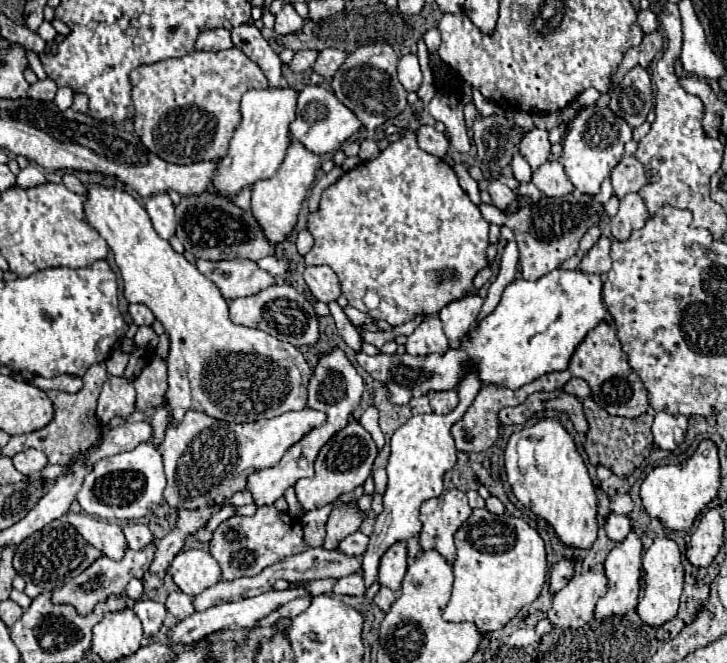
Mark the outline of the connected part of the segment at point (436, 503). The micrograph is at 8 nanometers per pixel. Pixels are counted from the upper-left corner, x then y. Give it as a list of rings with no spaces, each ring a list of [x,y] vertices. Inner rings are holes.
[[[453,488],[437,498],[421,504],[419,520],[423,530],[419,534],[419,544],[423,550],[437,550],[449,564],[455,562],[453,536],[461,524],[471,516],[471,506],[467,504],[465,492]]]

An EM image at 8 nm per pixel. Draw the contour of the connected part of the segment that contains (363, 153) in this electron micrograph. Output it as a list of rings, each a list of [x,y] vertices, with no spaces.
[[[363,140],[361,142],[361,150],[359,150],[359,158],[361,160],[373,160],[379,154],[379,146],[373,140]]]

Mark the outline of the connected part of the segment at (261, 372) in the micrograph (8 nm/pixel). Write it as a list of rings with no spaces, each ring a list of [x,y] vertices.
[[[91,186],[87,190],[87,206],[85,206],[87,222],[105,238],[109,248],[115,254],[115,262],[123,276],[123,294],[127,302],[145,304],[157,320],[165,326],[171,348],[167,356],[169,366],[169,388],[167,400],[173,410],[171,416],[175,422],[183,418],[187,410],[205,412],[217,420],[227,422],[255,422],[261,418],[275,418],[289,410],[303,410],[307,404],[307,382],[311,378],[311,368],[307,366],[299,348],[287,342],[279,342],[271,334],[257,330],[235,326],[227,314],[227,302],[219,294],[219,288],[203,276],[197,266],[189,264],[183,254],[175,254],[171,244],[159,238],[153,230],[151,218],[145,208],[125,190]]]

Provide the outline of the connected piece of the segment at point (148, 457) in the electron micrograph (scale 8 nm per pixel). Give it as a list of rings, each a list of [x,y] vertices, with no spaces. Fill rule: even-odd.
[[[141,442],[137,448],[99,460],[85,476],[75,500],[81,512],[103,520],[137,520],[163,504],[165,472],[163,460],[153,442]]]

